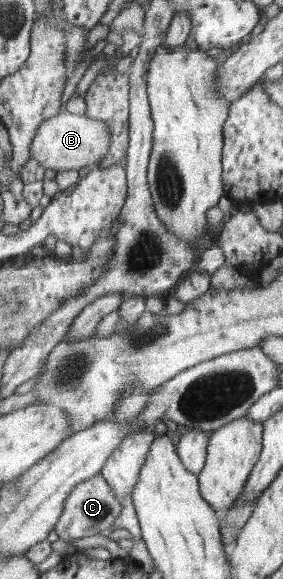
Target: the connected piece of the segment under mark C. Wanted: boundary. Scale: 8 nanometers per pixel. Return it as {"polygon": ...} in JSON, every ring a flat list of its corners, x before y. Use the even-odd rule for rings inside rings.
{"polygon":[[100,473,94,479,90,479,86,483,82,482,70,492,63,514,57,523,56,532,60,539,71,545,74,539,92,537,108,528,113,529,117,526,120,515,122,515,122,499,117,496,112,486]]}

